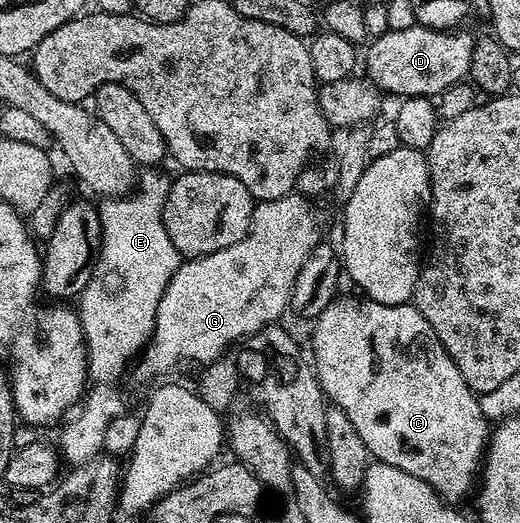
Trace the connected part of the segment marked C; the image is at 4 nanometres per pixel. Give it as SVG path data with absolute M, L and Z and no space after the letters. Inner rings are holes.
M340 295L317 315L314 325L316 325L316 330L313 331L312 337L316 340L316 361L314 360L316 378L320 380L325 398L342 411L346 411L350 423L354 423L354 431L358 431L358 435L362 435L362 443L366 443L369 454L377 461L390 463L390 467L410 471L410 475L425 481L434 492L439 493L449 503L460 503L456 501L462 500L468 492L471 494L477 488L478 474L481 472L484 454L488 447L490 420L482 413L477 401L477 394L473 393L471 387L466 383L466 379L462 379L462 371L458 371L458 367L454 363L454 359L450 359L446 347L442 347L438 335L434 335L434 327L430 327L430 323L426 323L426 319L417 311L416 306L411 303L387 305L370 301L363 295Z

